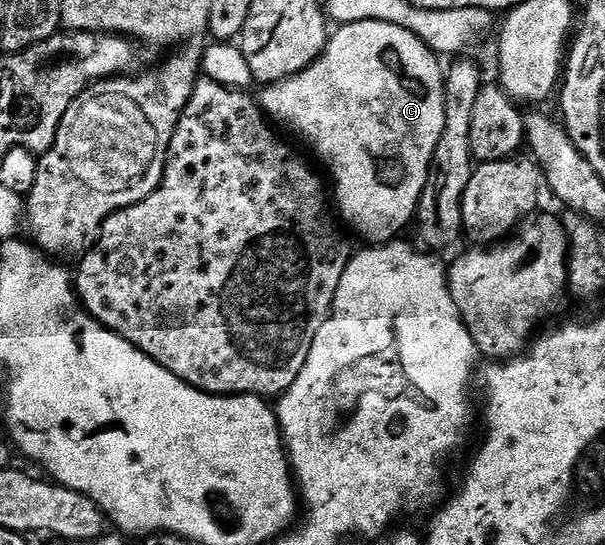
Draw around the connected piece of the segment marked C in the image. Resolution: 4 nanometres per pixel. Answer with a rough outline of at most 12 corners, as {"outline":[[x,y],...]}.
{"outline":[[393,23],[340,24],[257,100],[386,243],[419,208],[445,69]]}

